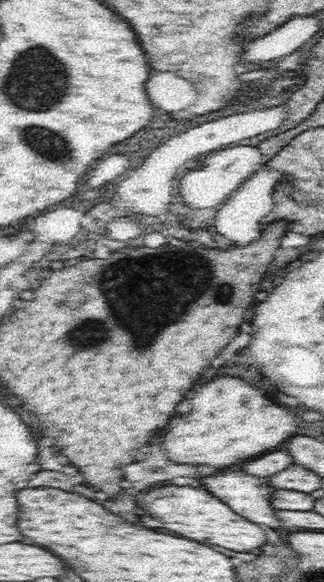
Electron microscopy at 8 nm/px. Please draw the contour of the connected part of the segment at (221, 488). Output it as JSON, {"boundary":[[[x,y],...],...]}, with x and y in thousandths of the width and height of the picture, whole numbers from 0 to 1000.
{"boundary":[[[741,809],[660,813],[617,823],[623,833],[673,854],[685,864],[716,871],[735,885],[778,899],[815,899],[833,905],[864,905],[849,875],[836,869],[833,851],[846,837],[833,837],[821,820],[778,820]]]}

